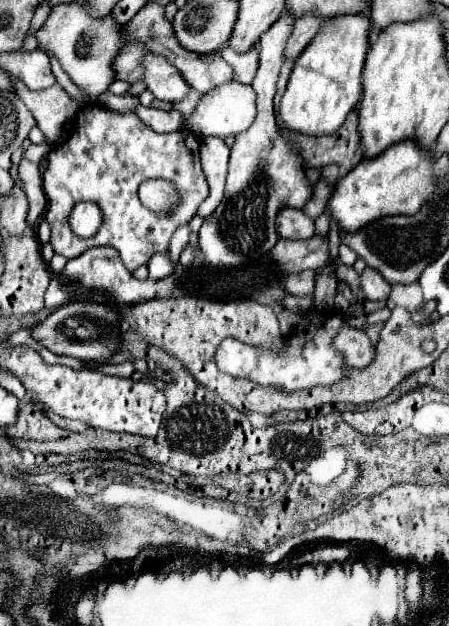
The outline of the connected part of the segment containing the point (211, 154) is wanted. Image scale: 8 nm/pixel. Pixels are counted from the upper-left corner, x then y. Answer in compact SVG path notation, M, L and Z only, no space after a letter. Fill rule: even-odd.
M219 137L203 139L201 165L203 165L203 173L207 175L207 185L209 185L209 197L199 205L199 211L197 211L197 215L203 219L209 217L223 199L227 161L229 161L229 149L223 143L223 139Z

